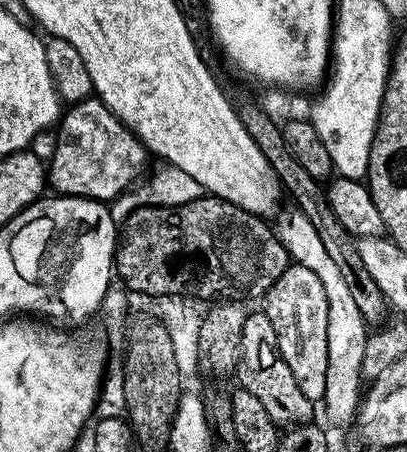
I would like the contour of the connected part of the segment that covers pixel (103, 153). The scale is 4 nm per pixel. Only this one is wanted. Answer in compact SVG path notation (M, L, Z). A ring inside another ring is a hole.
M97 97L69 104L56 127L56 153L48 161L48 183L59 195L113 201L143 178L148 152Z

